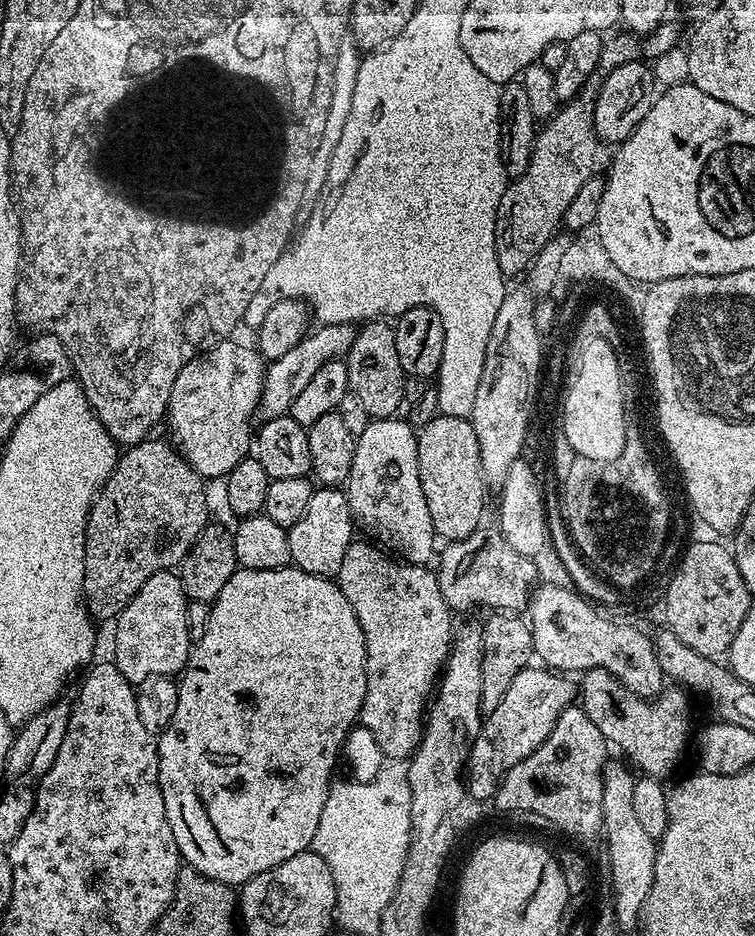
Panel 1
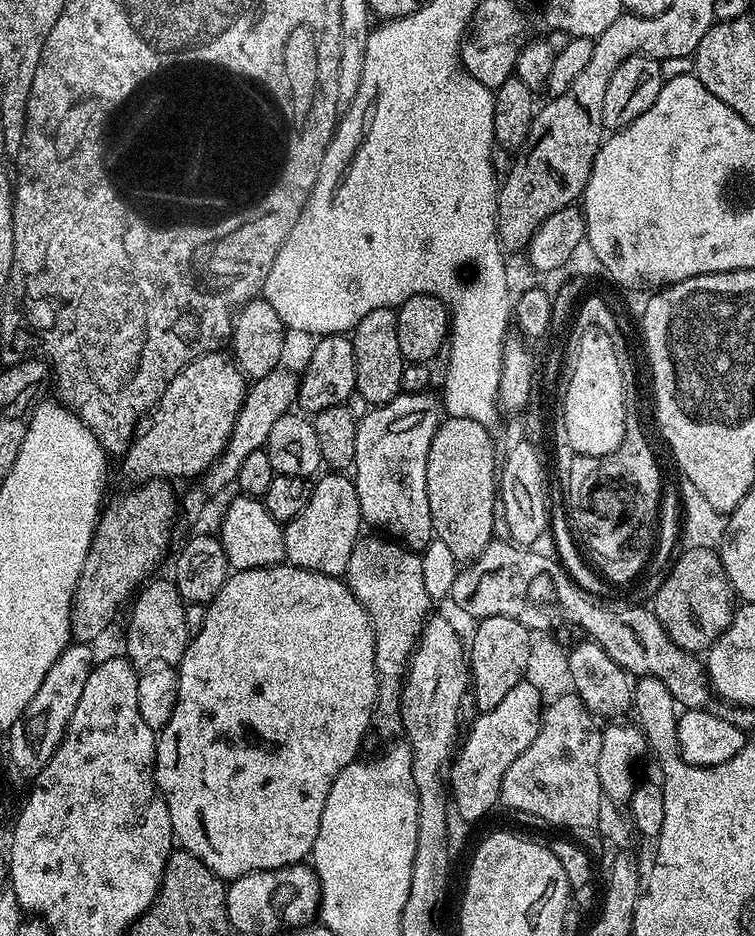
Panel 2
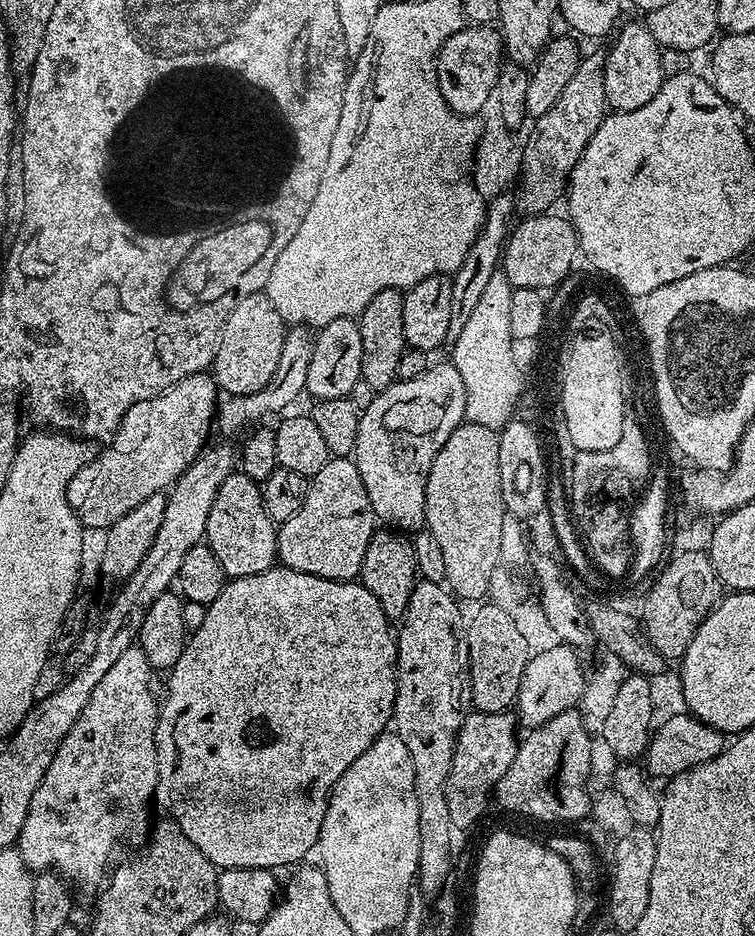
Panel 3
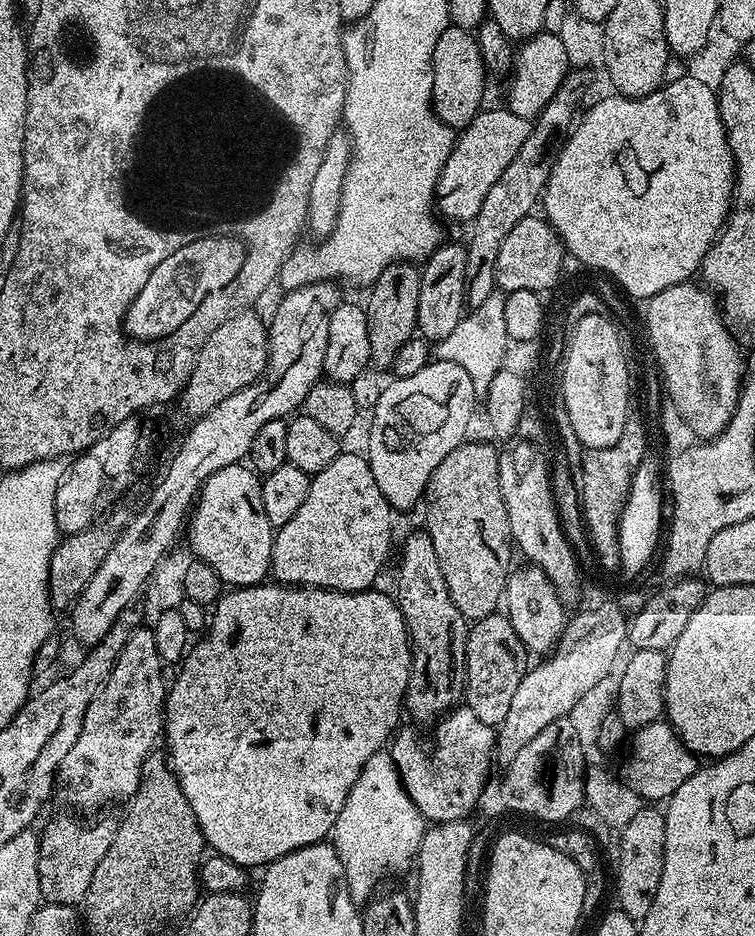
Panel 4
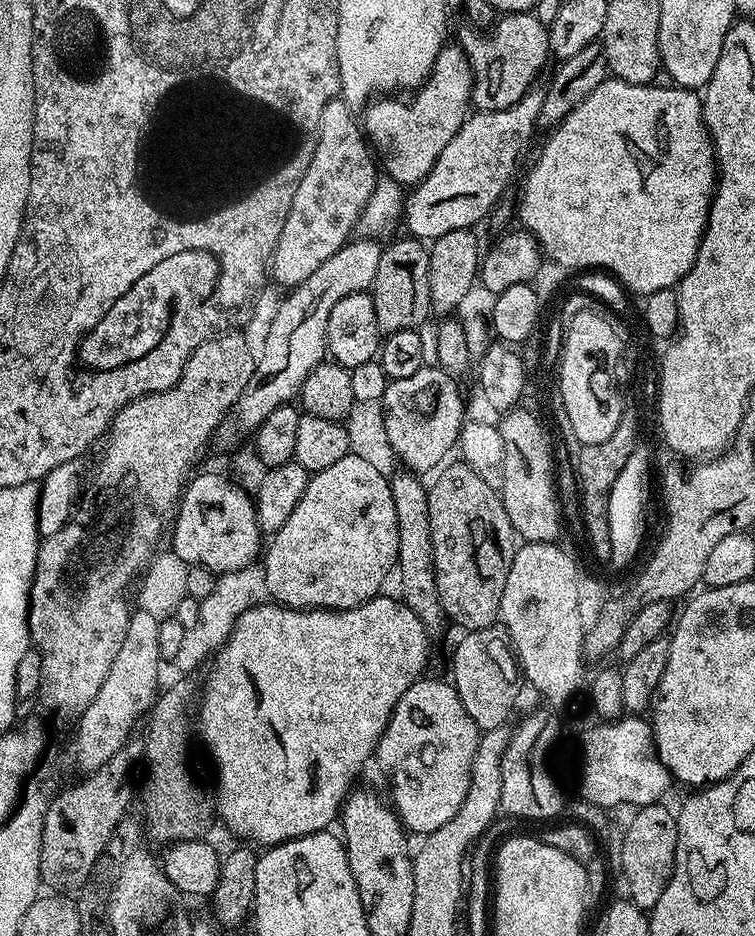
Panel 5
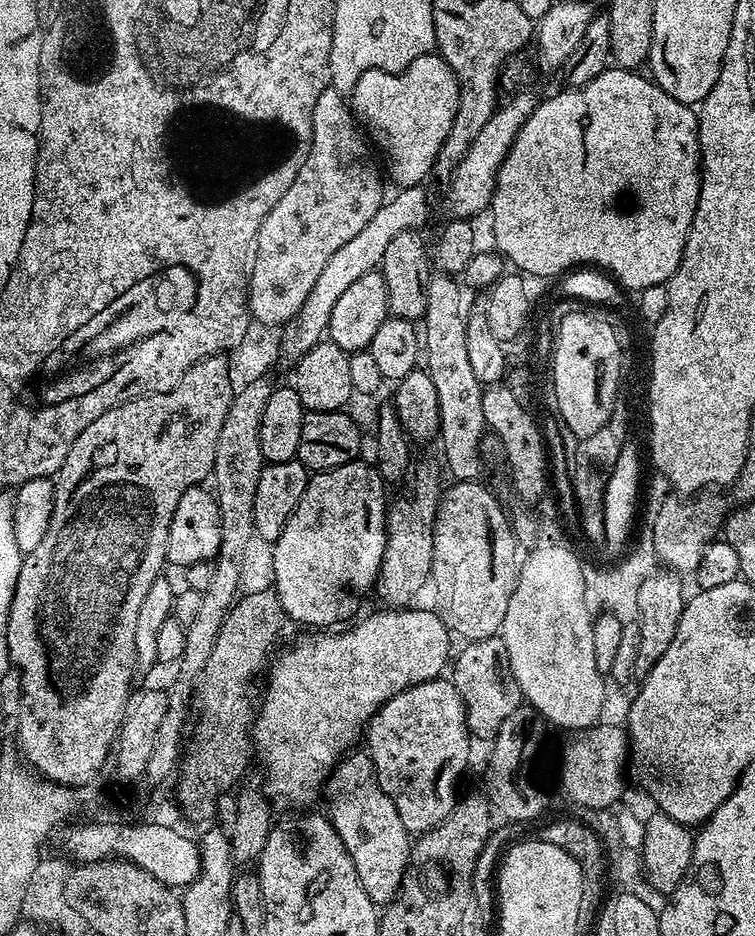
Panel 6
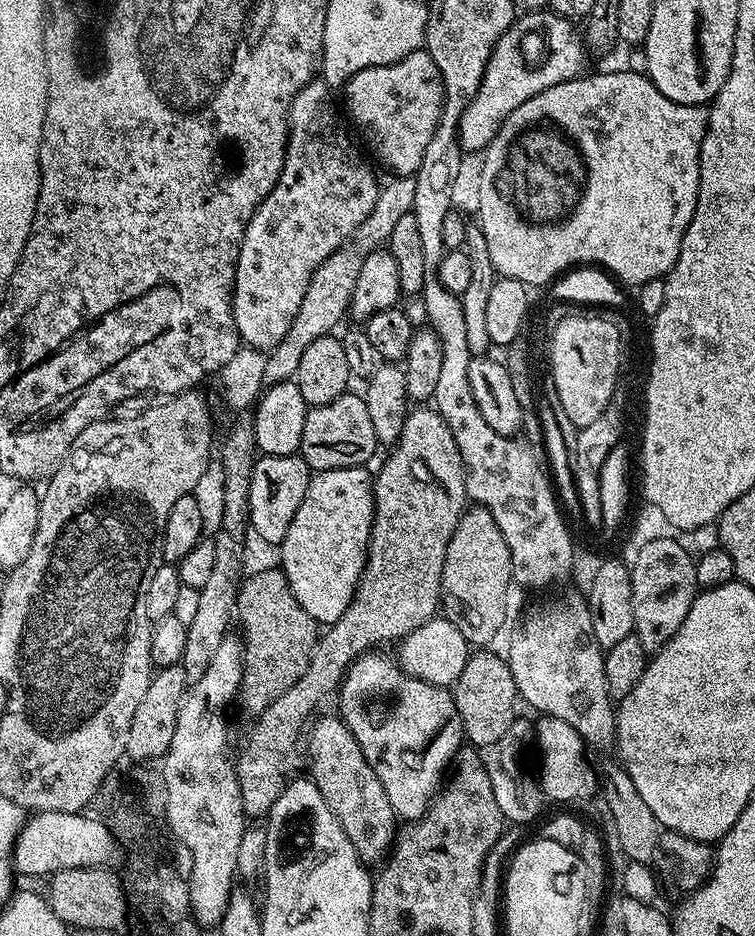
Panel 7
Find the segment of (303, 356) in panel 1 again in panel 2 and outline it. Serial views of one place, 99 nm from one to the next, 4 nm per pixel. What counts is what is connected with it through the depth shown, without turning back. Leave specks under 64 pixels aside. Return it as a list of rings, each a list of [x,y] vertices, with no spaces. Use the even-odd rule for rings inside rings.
[[[281,366],[266,374],[262,378],[252,380],[247,385],[242,410],[238,410],[238,418],[234,422],[234,430],[230,430],[230,438],[226,442],[224,452],[217,460],[205,470],[203,476],[199,477],[200,488],[192,488],[188,497],[183,497],[182,512],[188,516],[196,516],[204,508],[208,496],[216,496],[224,487],[235,485],[238,470],[242,470],[242,462],[246,462],[249,454],[254,450],[264,448],[270,438],[270,429],[278,418],[289,415],[296,404],[296,395],[300,389],[300,377],[294,371],[287,372],[287,367]]]

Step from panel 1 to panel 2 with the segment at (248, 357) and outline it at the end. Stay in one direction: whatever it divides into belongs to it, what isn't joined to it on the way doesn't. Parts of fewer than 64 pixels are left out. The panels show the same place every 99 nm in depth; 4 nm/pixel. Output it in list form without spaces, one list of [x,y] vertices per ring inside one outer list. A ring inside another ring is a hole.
[[[223,351],[207,352],[204,356],[190,361],[186,367],[173,378],[170,386],[166,386],[164,397],[151,409],[152,421],[143,425],[142,431],[132,437],[128,451],[119,461],[124,476],[133,485],[146,480],[173,478],[172,476],[203,476],[208,467],[223,454],[226,442],[230,438],[230,430],[234,430],[234,422],[238,418],[238,410],[242,410],[242,402],[246,391],[246,377],[236,365],[235,359]]]

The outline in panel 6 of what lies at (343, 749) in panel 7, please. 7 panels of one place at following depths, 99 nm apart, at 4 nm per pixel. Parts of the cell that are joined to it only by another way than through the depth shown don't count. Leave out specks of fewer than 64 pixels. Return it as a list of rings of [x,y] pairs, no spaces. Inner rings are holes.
[[[353,750],[340,758],[326,785],[326,800],[327,796],[326,815],[332,821],[338,838],[342,838],[342,846],[346,846],[350,862],[354,862],[362,890],[366,890],[373,904],[389,904],[406,880],[404,875],[408,872],[408,856],[410,860],[410,833],[406,826],[402,826],[402,818],[398,818],[398,810],[394,810],[390,794],[386,794],[376,780],[374,762],[367,751]]]

